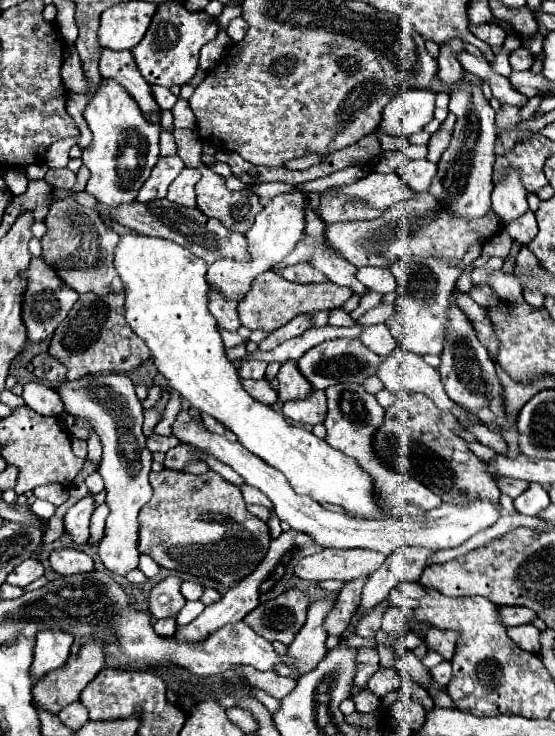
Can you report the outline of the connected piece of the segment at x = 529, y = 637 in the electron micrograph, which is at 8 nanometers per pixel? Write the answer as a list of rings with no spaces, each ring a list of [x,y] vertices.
[[[531,623],[509,627],[509,635],[521,649],[529,649],[531,653],[539,653],[539,629],[535,629]]]

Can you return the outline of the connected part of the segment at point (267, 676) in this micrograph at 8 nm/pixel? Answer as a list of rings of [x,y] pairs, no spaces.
[[[235,667],[235,671],[239,671],[251,683],[251,687],[263,689],[265,693],[273,695],[279,701],[285,695],[289,695],[293,691],[293,687],[297,685],[293,679],[285,679],[285,677],[277,675],[275,671],[257,671],[253,667]]]

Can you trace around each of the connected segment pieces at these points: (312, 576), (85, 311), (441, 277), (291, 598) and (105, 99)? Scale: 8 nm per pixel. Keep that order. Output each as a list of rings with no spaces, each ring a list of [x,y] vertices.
[[[323,549],[303,558],[295,567],[295,575],[307,581],[351,581],[371,575],[383,561],[385,555],[371,549]]]
[[[81,295],[69,315],[55,329],[49,355],[67,367],[67,379],[83,375],[131,371],[149,359],[149,347],[125,321],[125,295]]]
[[[423,259],[421,263],[405,263],[405,261],[397,261],[393,267],[391,267],[395,279],[397,279],[397,299],[394,302],[395,312],[385,322],[387,327],[391,329],[397,329],[397,346],[405,347],[407,351],[415,353],[415,355],[441,355],[443,351],[443,345],[445,345],[445,339],[447,339],[447,309],[449,309],[449,303],[451,303],[451,295],[455,291],[455,283],[461,275],[461,269],[451,265],[451,263],[445,263],[445,261],[437,261],[437,259]]]
[[[287,589],[277,599],[261,603],[247,617],[245,623],[267,641],[281,641],[289,645],[305,623],[309,597],[299,589]]]
[[[107,79],[97,89],[85,109],[85,119],[93,133],[91,145],[81,155],[83,165],[91,173],[85,191],[93,195],[99,205],[105,205],[95,209],[101,221],[115,221],[111,217],[111,209],[123,203],[133,203],[141,183],[145,183],[157,163],[161,127],[149,123],[137,107],[137,101],[113,79]]]

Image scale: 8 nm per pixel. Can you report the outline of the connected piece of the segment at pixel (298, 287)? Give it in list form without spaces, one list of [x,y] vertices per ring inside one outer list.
[[[265,271],[265,275],[259,275],[257,279],[253,279],[251,291],[239,303],[239,317],[241,317],[241,325],[249,327],[251,331],[261,329],[269,335],[277,327],[283,327],[285,323],[289,323],[297,315],[341,307],[351,295],[353,293],[349,291],[349,287],[341,287],[341,285],[331,283],[331,281],[301,285],[301,283],[289,283],[273,271]]]

